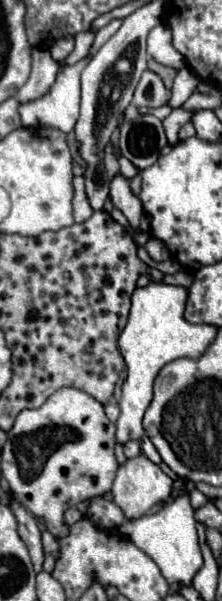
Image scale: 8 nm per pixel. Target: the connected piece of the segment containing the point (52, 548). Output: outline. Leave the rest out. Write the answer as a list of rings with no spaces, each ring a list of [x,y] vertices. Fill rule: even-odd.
[[[43,530],[43,548],[45,548],[45,552],[47,552],[47,554],[51,554],[51,556],[57,556],[57,558],[61,556],[57,538],[55,538],[55,536],[51,536],[51,532],[47,532],[47,530]]]

